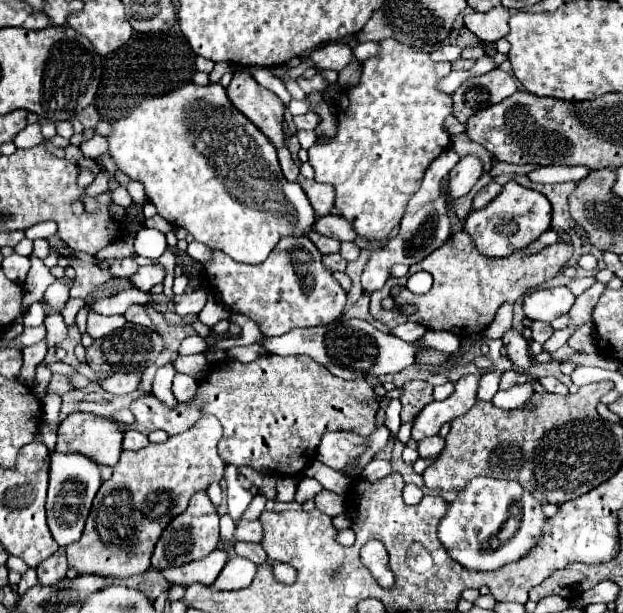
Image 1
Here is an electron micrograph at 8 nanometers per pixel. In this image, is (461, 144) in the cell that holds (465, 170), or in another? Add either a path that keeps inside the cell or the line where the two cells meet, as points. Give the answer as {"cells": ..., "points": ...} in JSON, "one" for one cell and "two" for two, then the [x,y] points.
{"cells":"two","points":[[461,158],[466,155],[475,155],[481,158],[481,160],[483,160],[482,176]]}

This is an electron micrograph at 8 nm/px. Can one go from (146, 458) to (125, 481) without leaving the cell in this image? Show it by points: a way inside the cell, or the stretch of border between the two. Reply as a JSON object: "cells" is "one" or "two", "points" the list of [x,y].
{"cells":"one","points":[[135,467]]}

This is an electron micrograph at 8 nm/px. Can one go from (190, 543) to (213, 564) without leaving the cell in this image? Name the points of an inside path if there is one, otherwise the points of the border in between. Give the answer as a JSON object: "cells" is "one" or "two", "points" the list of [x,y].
{"cells":"two","points":[[161,570],[206,558],[206,555],[209,555],[218,548]]}

